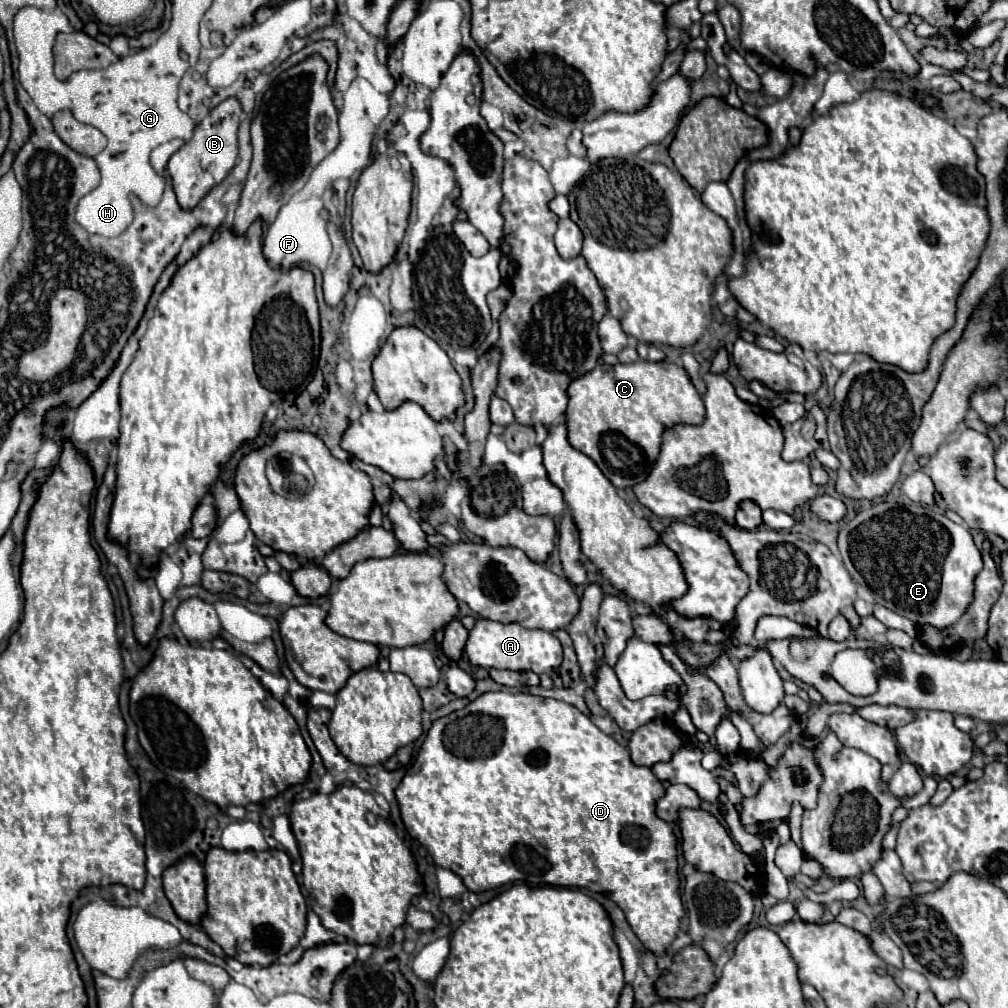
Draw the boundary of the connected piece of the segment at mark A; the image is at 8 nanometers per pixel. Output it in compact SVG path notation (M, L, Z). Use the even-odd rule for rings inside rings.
M477 619L475 627L469 631L469 639L465 645L469 661L476 667L485 669L511 669L511 671L535 671L547 673L553 667L559 667L563 661L561 643L553 633L541 629L525 629L517 623L497 623L491 619Z

